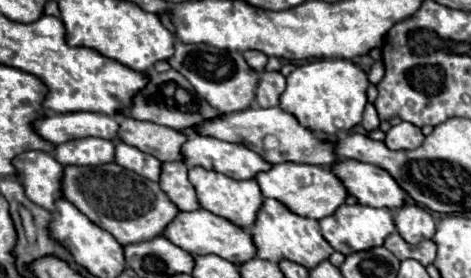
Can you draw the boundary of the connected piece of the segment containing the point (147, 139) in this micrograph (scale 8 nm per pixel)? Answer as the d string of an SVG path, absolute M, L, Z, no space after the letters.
M122 118L118 126L118 140L152 154L160 162L180 160L180 148L186 136L168 130L168 126L156 126L154 122L140 122L134 118Z

